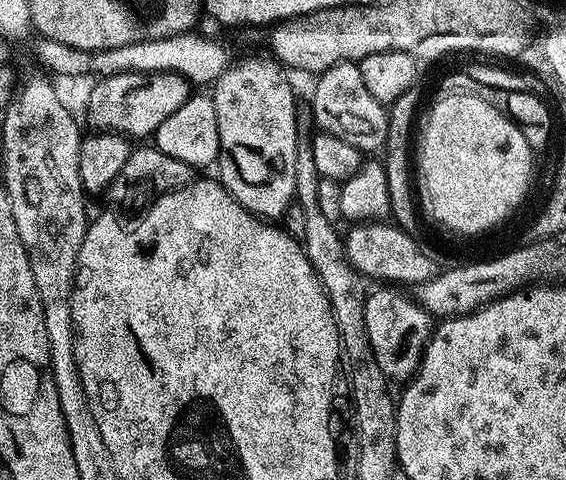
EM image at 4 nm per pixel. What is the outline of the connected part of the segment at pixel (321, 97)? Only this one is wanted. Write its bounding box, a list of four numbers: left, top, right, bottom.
[312,62,388,155]

